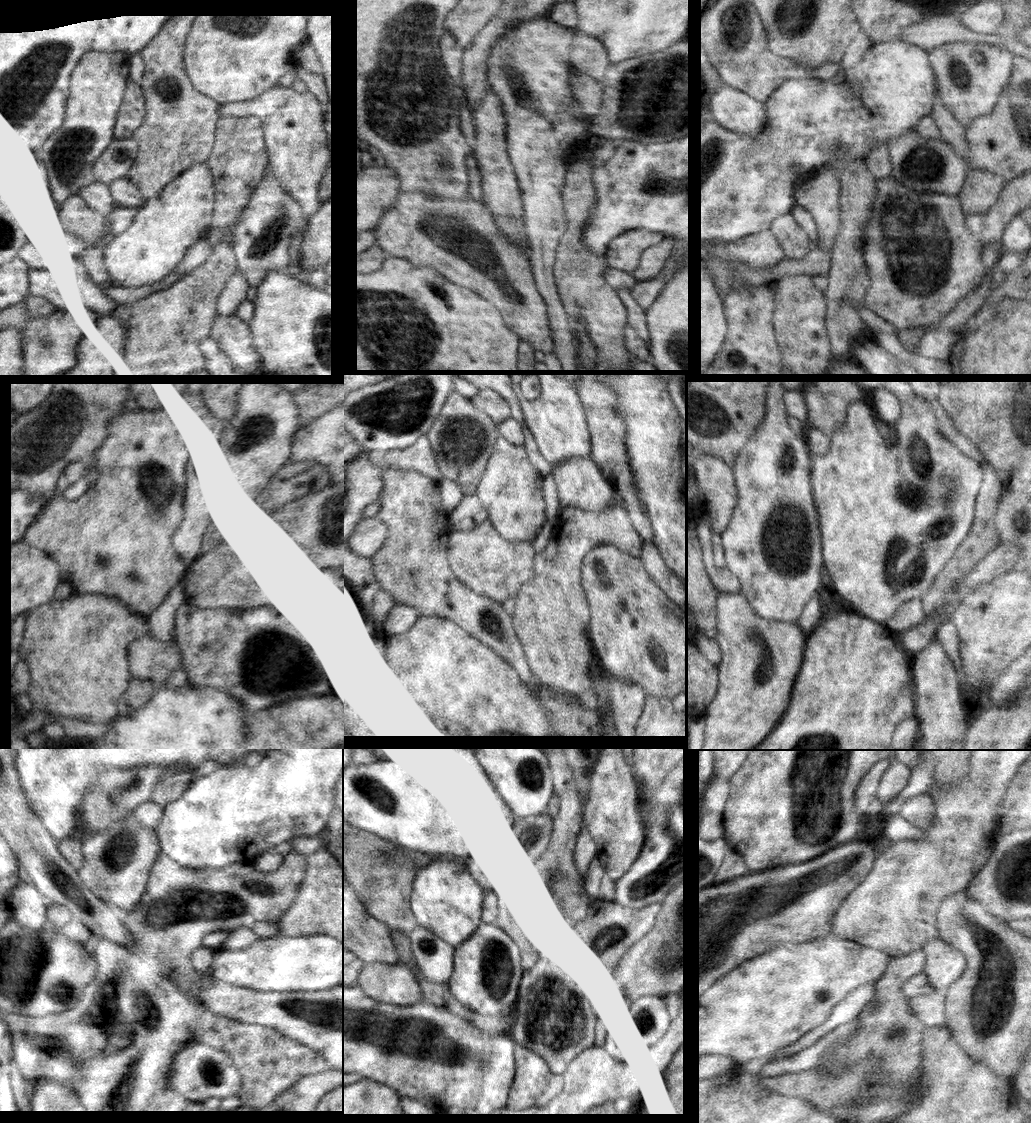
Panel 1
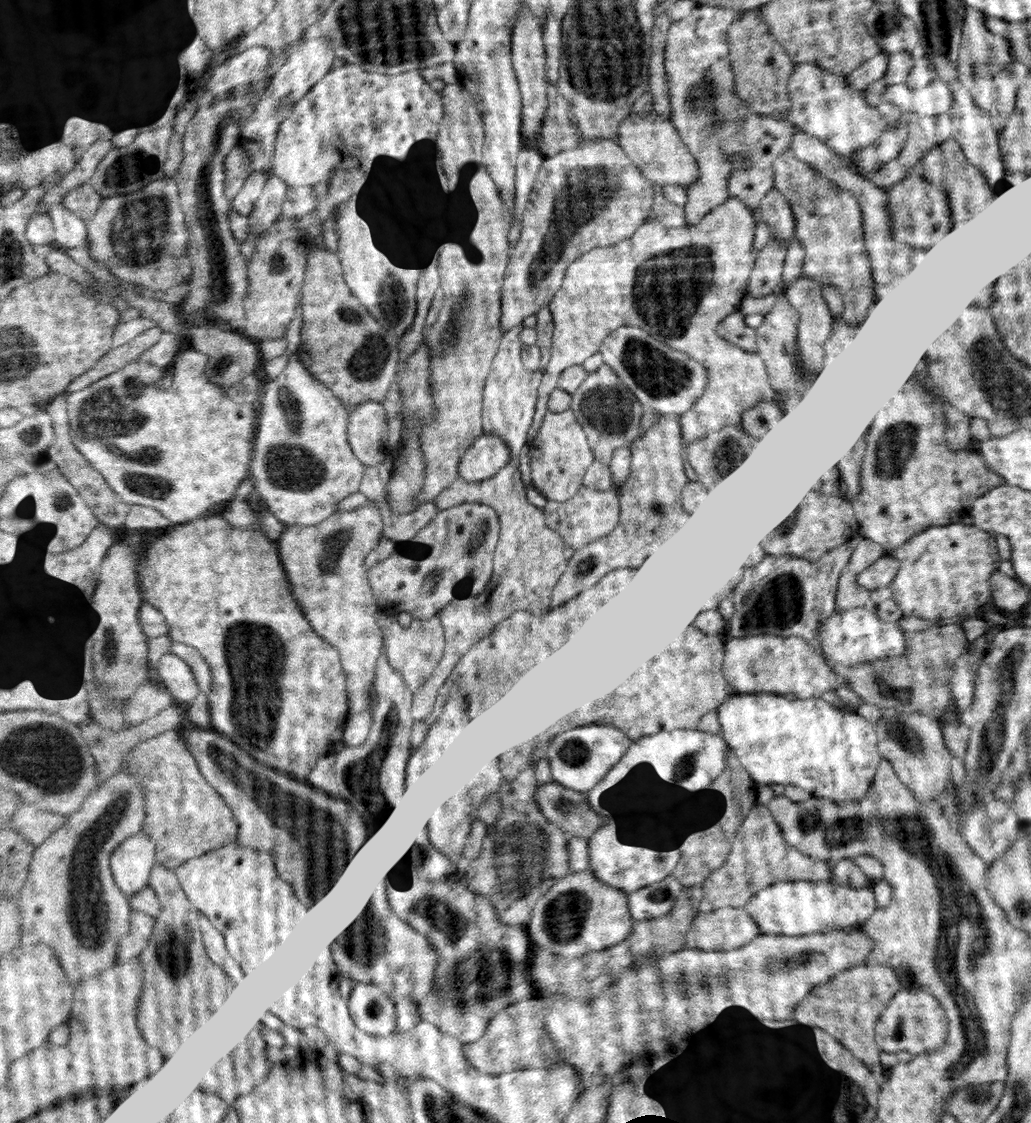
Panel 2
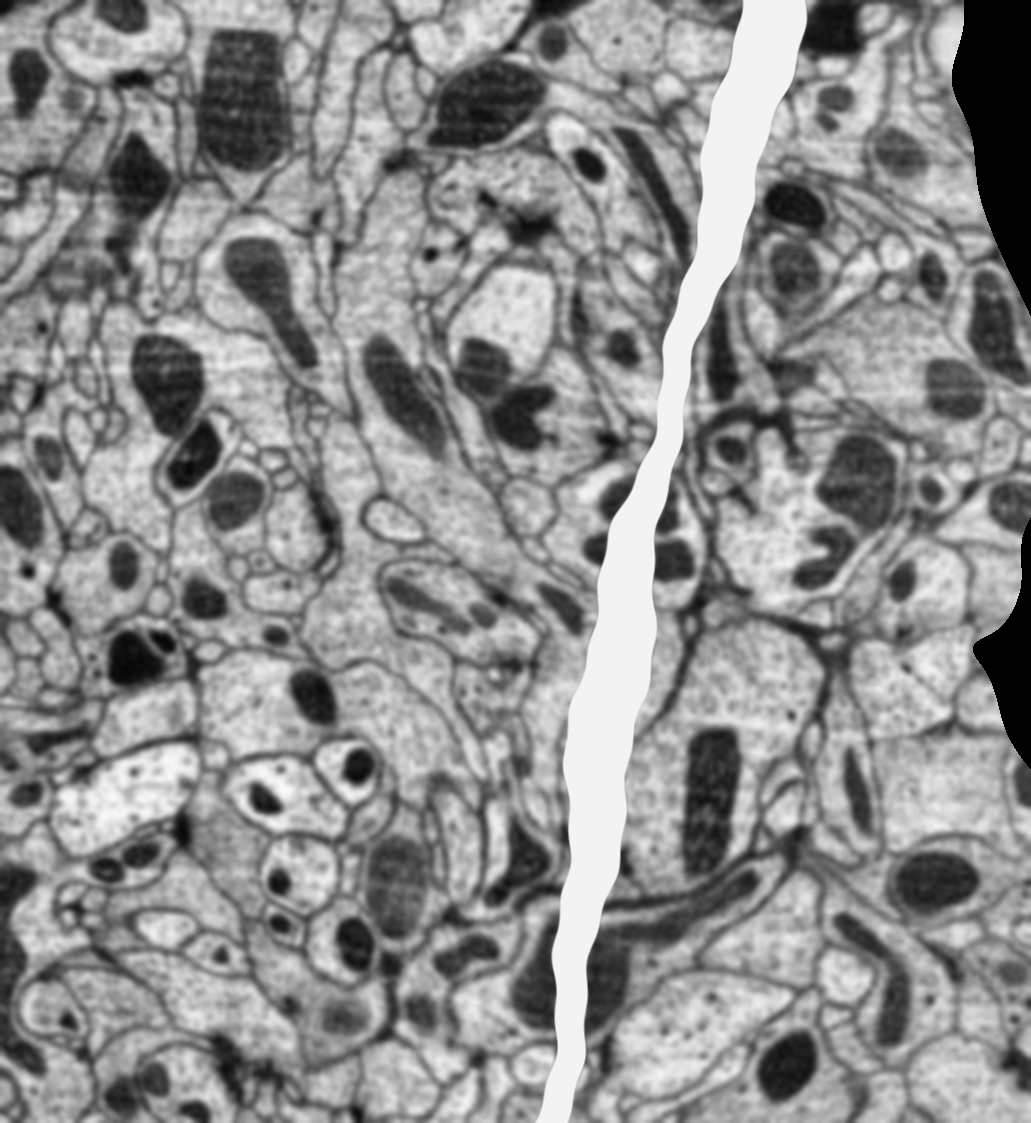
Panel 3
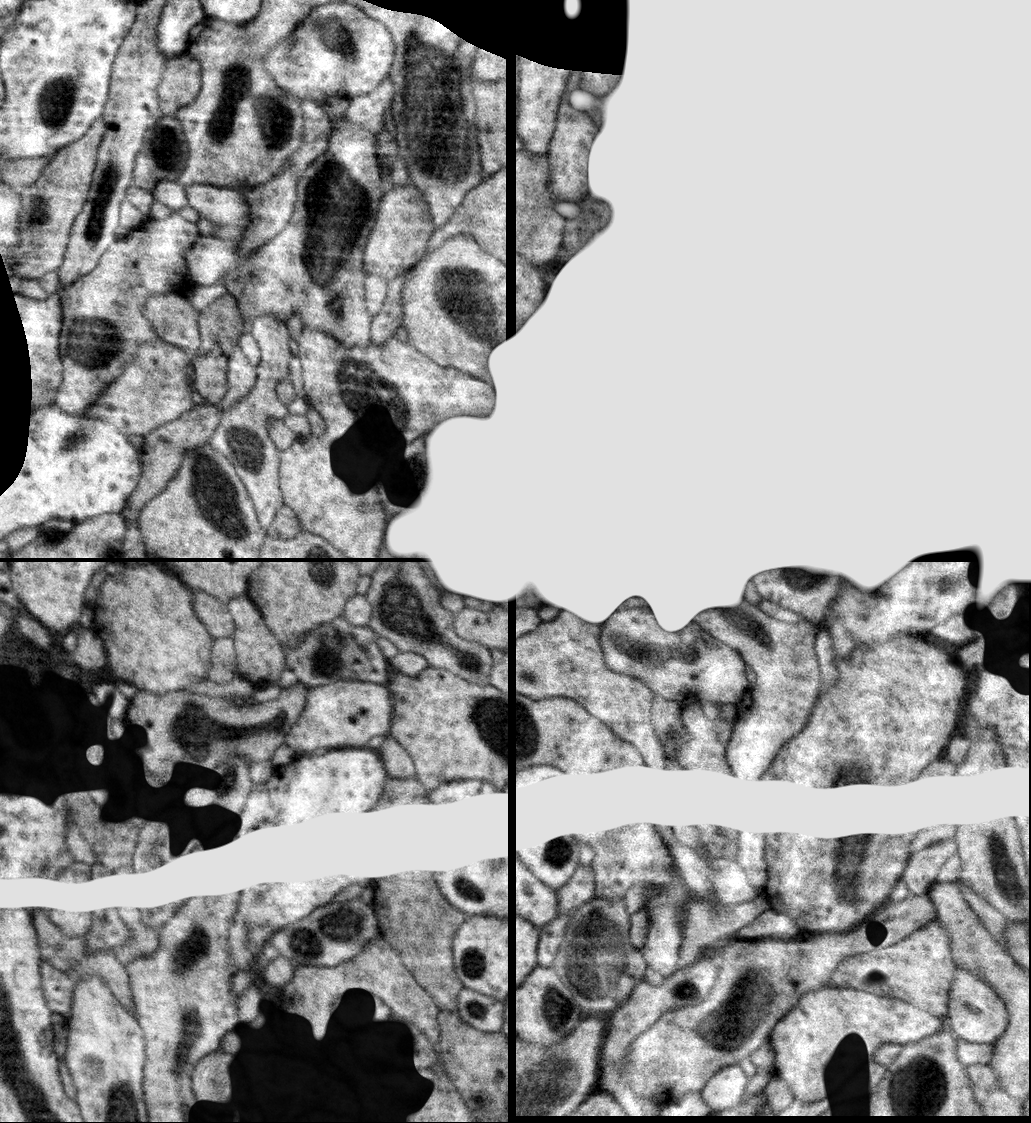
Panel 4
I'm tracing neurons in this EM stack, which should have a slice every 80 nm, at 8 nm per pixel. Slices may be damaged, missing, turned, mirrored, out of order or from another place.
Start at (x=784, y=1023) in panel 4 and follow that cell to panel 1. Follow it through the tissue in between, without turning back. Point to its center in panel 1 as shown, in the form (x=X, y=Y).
(x=759, y=1008)

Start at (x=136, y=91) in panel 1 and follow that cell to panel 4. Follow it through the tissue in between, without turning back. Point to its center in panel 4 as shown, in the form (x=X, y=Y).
(x=182, y=80)

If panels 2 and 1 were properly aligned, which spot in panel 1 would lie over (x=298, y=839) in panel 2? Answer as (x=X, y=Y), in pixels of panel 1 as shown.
(x=742, y=922)

